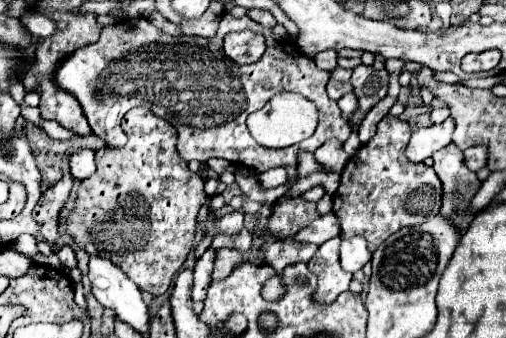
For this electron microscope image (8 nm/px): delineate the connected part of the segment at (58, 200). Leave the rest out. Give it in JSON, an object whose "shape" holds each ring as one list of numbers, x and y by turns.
{"shape":[[69,157,63,161,63,179,47,189,41,195,41,201,37,203,37,209,33,209,33,217,37,217,37,223,41,225,41,235,47,243,57,241,57,215,61,207,65,205,69,193,73,187,73,179,69,175]]}

